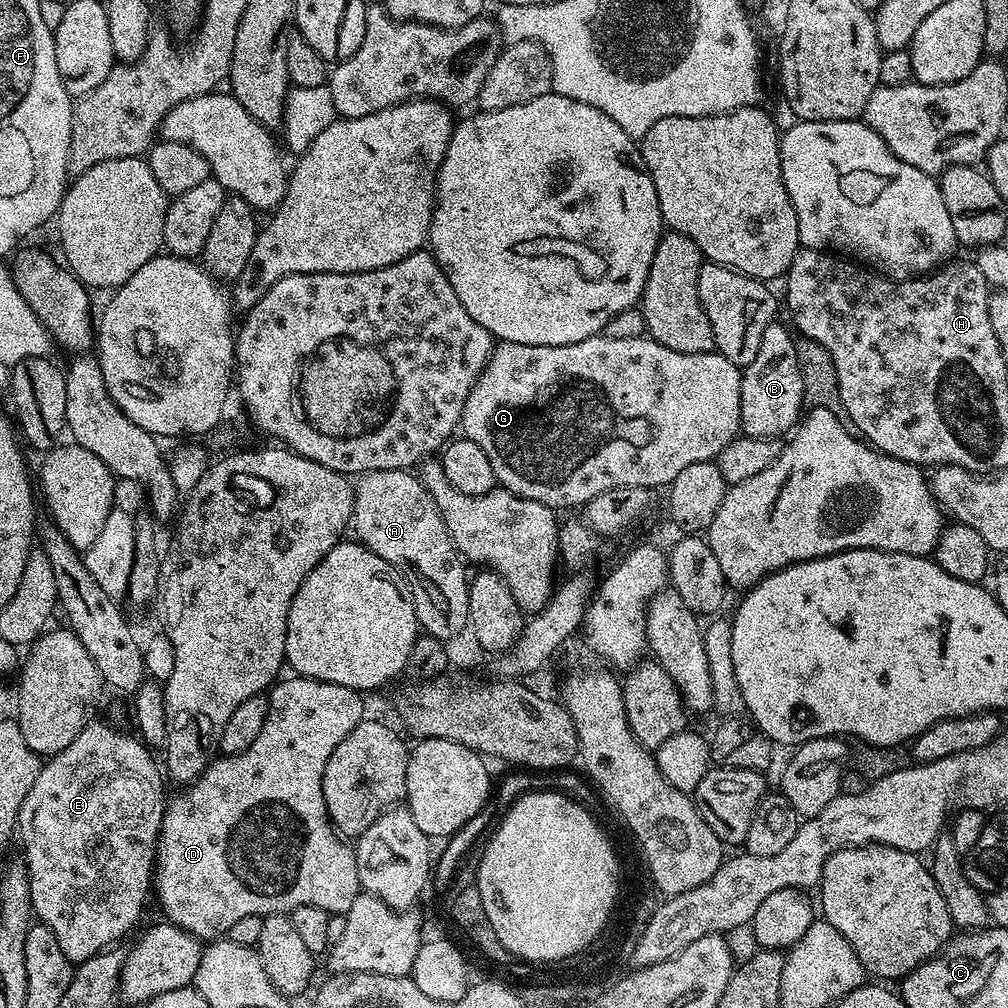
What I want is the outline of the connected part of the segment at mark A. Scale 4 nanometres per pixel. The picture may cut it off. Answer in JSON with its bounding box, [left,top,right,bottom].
[350,468,470,641]

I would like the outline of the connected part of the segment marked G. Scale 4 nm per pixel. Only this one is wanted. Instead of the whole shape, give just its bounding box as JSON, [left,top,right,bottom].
[460,334,742,510]

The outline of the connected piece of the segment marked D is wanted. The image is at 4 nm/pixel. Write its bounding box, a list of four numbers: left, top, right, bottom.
[154,674,365,942]

